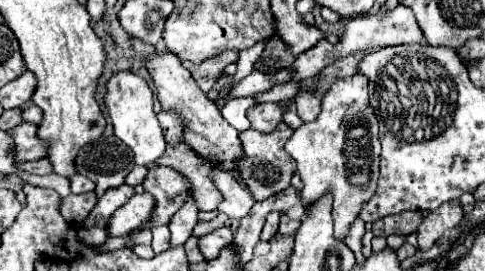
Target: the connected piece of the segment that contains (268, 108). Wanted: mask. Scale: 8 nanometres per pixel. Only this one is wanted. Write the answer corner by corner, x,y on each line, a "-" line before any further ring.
260,103
250,107
246,115
252,123
252,129
260,133
272,133
284,115
284,109
280,109
276,103

